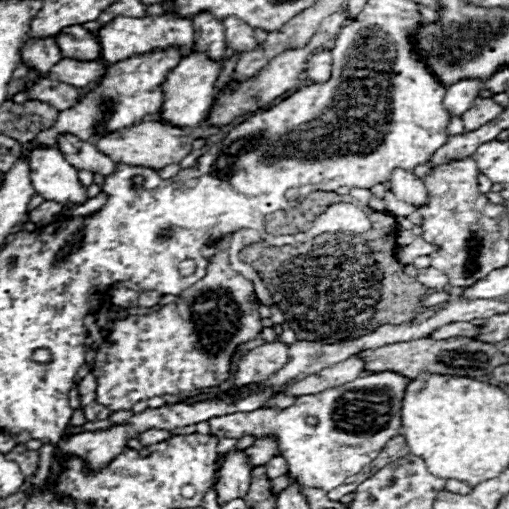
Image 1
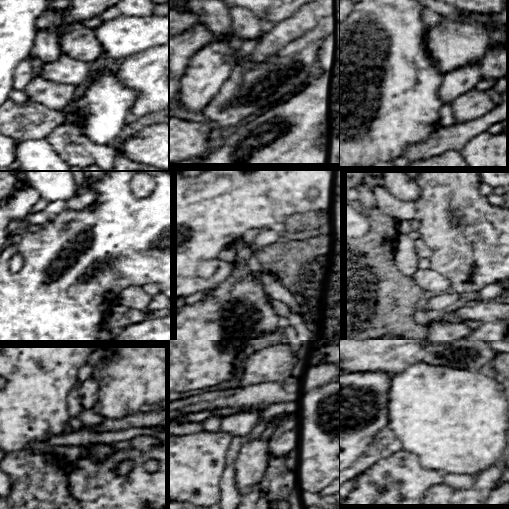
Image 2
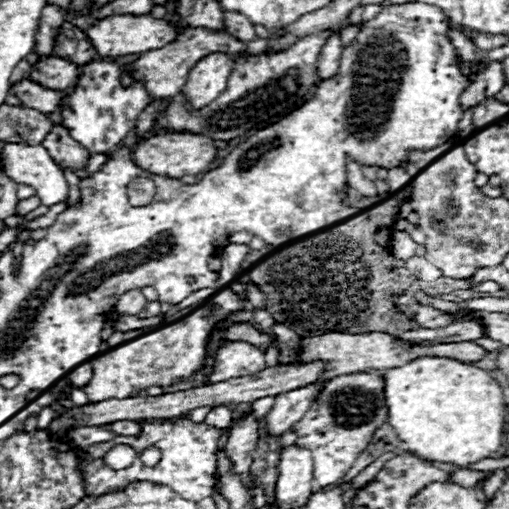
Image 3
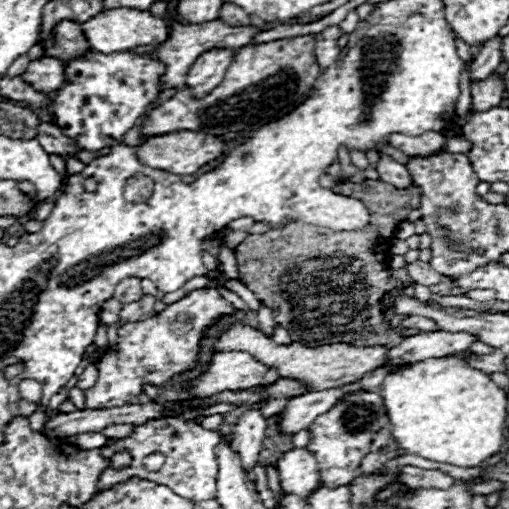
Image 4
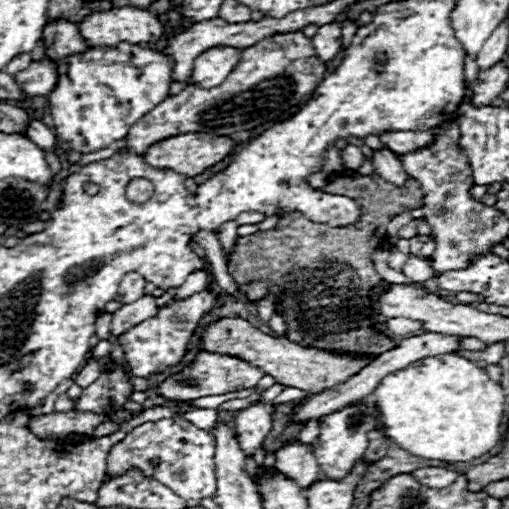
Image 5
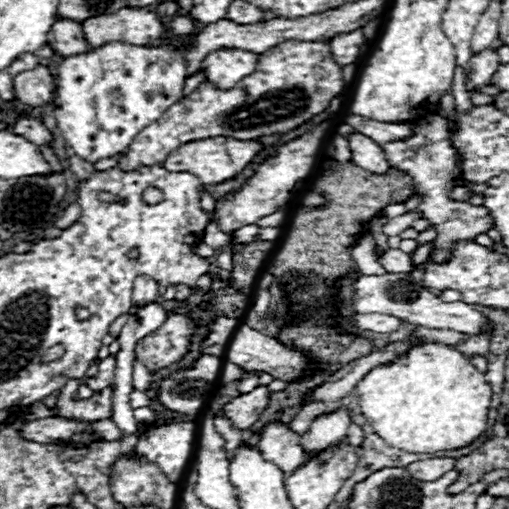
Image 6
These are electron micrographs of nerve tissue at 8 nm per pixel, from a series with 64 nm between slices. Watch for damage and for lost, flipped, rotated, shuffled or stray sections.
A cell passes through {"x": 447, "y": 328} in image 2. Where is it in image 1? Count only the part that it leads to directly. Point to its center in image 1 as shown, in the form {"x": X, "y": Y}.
{"x": 461, "y": 329}

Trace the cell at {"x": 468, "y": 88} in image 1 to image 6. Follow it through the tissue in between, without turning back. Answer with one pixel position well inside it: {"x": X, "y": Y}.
{"x": 487, "y": 30}

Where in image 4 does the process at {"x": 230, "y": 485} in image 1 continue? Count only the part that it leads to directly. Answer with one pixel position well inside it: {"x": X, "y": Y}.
{"x": 249, "y": 437}

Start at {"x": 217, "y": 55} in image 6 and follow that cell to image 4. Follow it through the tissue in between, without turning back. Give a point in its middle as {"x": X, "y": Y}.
{"x": 209, "y": 72}

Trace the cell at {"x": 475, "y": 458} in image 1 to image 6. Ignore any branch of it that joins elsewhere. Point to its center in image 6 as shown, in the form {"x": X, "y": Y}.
{"x": 430, "y": 400}

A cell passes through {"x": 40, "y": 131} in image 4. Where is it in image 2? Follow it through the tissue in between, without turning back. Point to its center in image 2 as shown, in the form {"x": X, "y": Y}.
{"x": 73, "y": 146}

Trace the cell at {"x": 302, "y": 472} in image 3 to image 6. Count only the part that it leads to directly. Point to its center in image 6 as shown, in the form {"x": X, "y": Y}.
{"x": 278, "y": 444}

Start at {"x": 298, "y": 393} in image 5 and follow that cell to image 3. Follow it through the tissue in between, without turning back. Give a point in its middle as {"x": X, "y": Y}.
{"x": 261, "y": 407}

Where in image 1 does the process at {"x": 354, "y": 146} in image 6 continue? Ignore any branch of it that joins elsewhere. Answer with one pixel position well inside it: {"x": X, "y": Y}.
{"x": 408, "y": 187}

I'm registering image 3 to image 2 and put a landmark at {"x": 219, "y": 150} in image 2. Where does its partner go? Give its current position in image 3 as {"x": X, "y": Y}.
{"x": 214, "y": 163}

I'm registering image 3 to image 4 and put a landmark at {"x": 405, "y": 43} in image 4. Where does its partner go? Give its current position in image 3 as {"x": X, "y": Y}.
{"x": 411, "y": 52}

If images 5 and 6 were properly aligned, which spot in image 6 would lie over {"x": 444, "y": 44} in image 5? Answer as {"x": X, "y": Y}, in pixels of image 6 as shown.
{"x": 428, "y": 38}

